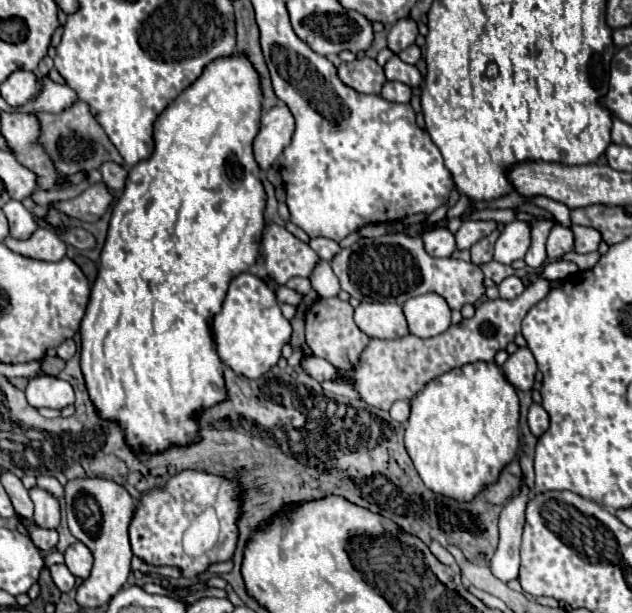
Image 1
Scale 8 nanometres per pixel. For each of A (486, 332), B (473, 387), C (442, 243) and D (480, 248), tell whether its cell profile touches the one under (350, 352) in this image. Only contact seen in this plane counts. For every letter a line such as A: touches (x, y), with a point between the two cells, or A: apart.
A: touches (340, 368)
B: apart
C: apart
D: apart

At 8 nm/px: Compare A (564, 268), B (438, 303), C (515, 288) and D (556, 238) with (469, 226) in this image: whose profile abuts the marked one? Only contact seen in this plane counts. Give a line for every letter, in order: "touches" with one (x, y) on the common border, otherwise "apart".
A: apart
B: apart
C: apart
D: apart

